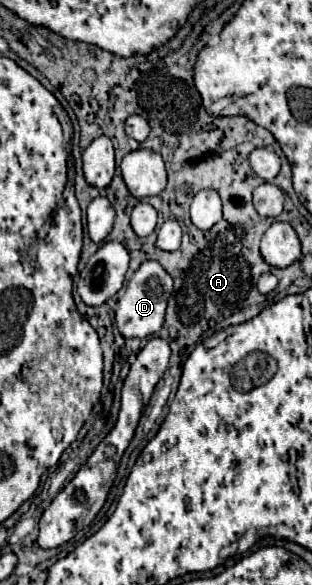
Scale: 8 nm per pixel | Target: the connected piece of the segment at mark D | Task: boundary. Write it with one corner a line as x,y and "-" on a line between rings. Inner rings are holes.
155,260
143,262
139,266
139,270
127,282
125,292
117,302
119,306
115,312
115,322
117,322
119,332
125,338
147,338
147,336
159,332
163,326
163,320
165,320
165,308
167,308
167,300
169,300
171,292
173,292
173,280
167,274
167,270

